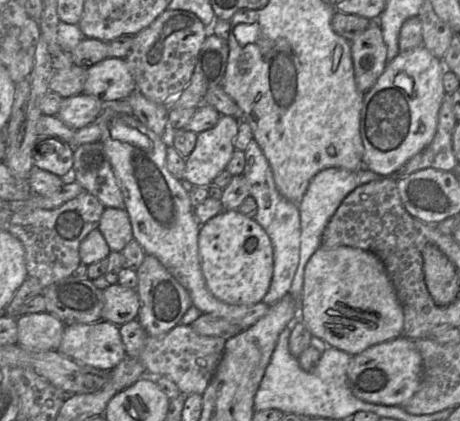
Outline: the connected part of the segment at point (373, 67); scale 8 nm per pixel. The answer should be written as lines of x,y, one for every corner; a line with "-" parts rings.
378,22
372,24
350,41
351,56
357,88
366,93
387,65
387,46

